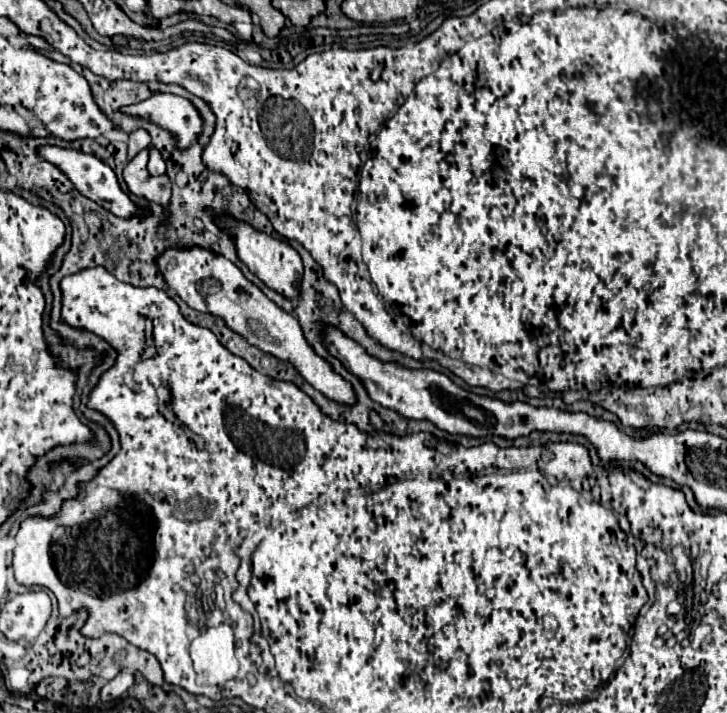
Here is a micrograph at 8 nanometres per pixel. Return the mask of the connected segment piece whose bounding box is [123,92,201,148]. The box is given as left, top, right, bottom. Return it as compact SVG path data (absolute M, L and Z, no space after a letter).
M153 94L149 100L123 108L127 114L143 116L175 134L177 146L193 144L201 132L201 116L195 106L175 94Z

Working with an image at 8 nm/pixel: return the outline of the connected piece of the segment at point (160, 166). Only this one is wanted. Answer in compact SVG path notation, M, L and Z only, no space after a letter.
M153 150L153 154L149 156L149 168L147 168L153 176L159 176L159 174L165 174L165 164L161 160L161 154L157 150Z

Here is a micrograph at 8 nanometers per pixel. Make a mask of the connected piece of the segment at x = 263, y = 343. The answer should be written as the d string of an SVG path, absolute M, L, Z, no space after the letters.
M191 246L191 248L167 248L157 258L157 266L167 286L175 294L179 294L179 298L187 302L193 310L209 312L213 316L223 318L227 326L239 332L249 344L255 344L257 348L277 356L279 360L291 362L301 372L301 376L327 398L339 400L341 404L351 404L351 400L355 400L351 384L347 384L347 380L335 374L333 368L323 358L319 358L307 344L297 318L281 310L275 302L271 302L253 282L249 282L243 276L243 272L231 260L209 248Z

